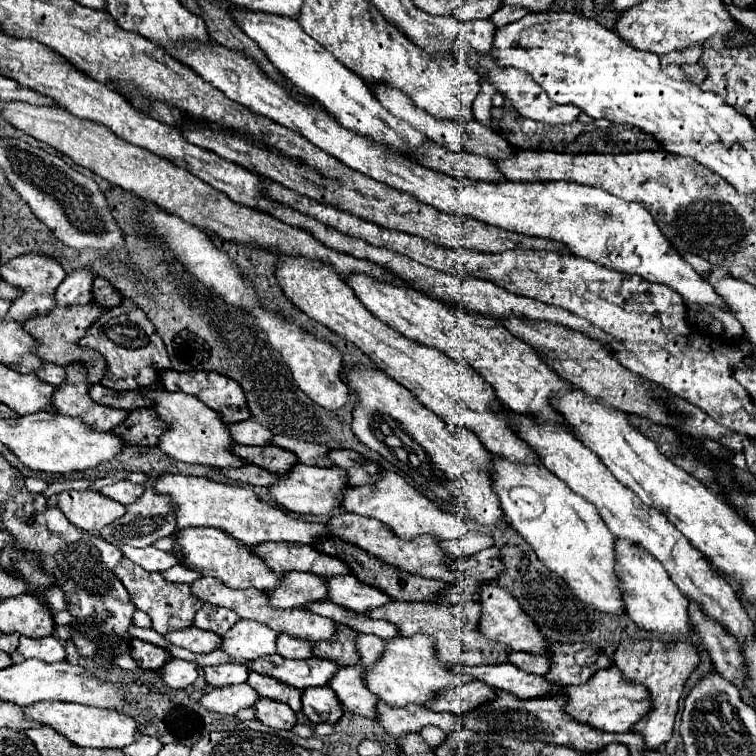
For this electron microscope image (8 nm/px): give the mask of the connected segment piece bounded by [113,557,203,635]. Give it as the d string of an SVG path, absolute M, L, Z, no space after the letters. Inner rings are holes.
M125 559L113 569L113 575L123 583L123 587L129 591L131 601L137 609L145 611L151 617L151 627L165 635L171 631L179 631L185 627L193 627L193 617L195 613L203 607L203 601L199 601L193 593L191 587L185 583L171 583L167 581L161 573L149 573L143 567L135 565L133 561Z

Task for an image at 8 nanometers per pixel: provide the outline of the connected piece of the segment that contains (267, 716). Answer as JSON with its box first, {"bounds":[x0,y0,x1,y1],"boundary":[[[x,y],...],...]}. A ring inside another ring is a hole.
{"bounds":[255,699,297,729],"boundary":[[[261,699],[255,705],[257,711],[257,719],[273,729],[293,729],[297,723],[297,715],[295,711],[281,701],[273,701],[273,699]]]}

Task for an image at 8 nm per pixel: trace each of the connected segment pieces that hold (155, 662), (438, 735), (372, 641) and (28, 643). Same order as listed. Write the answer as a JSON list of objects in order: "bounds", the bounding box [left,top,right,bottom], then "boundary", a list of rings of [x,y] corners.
[{"bounds":[129,639,171,671],"boundary":[[[131,639],[129,655],[141,669],[153,669],[153,671],[157,671],[163,663],[167,663],[171,659],[171,655],[165,649],[145,643],[141,639]]]},{"bounds":[419,727,445,749],"boundary":[[[423,727],[419,733],[423,735],[423,739],[427,739],[427,743],[431,743],[431,749],[435,749],[445,739],[445,733],[439,731],[437,727]]]},{"bounds":[357,633,385,665],"boundary":[[[359,633],[357,635],[357,651],[361,655],[361,663],[363,665],[373,665],[379,661],[379,657],[383,655],[385,651],[385,641],[375,637],[375,635],[365,635],[365,633]]]},{"bounds":[19,637,65,663],"boundary":[[[19,637],[19,651],[25,659],[35,657],[35,659],[41,659],[47,663],[65,659],[65,647],[53,637],[43,637],[43,639]]]}]

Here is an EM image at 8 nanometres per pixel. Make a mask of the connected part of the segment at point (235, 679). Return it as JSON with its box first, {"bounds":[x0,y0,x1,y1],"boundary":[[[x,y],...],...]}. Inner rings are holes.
{"bounds":[203,663,249,687],"boundary":[[[227,663],[227,665],[215,665],[215,667],[203,667],[205,681],[213,687],[225,687],[235,683],[245,683],[249,677],[249,669],[245,665]]]}

